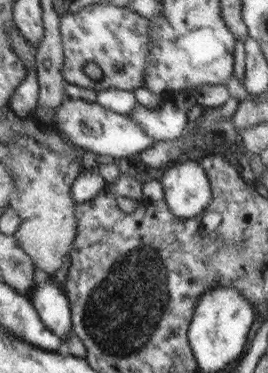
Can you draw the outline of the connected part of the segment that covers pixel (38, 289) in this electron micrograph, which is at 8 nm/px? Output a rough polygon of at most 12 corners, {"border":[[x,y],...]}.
{"border":[[48,280],[32,285],[31,303],[70,355],[71,310],[64,290]]}

